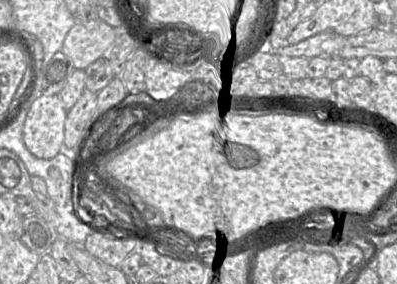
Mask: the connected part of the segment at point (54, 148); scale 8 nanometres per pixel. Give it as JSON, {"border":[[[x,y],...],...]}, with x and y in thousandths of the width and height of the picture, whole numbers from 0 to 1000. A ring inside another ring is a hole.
{"border":[[[189,243],[146,335],[103,335],[81,345],[60,380],[55,489],[71,532],[98,560],[131,560],[149,542],[164,468],[171,391],[191,366],[214,317],[214,254]]]}

